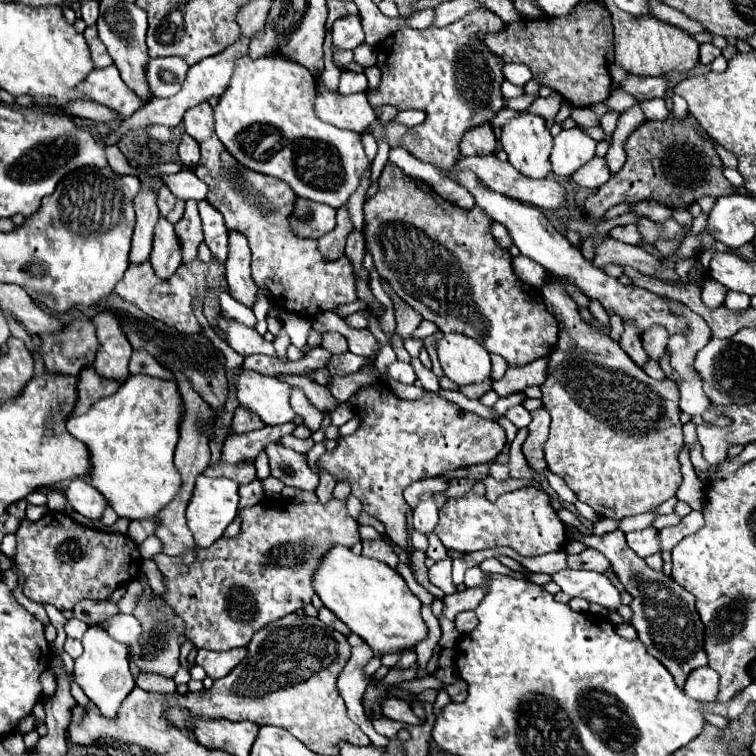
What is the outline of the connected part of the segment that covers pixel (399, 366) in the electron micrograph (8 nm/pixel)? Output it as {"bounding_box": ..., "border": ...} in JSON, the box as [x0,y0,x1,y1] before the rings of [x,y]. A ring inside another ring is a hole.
{"bounding_box":[389,361,417,385],"border":[[[395,361],[395,363],[389,367],[389,373],[391,373],[393,379],[397,379],[397,381],[401,381],[401,383],[405,383],[405,385],[411,385],[411,383],[417,379],[411,363],[403,363],[403,361]]]}

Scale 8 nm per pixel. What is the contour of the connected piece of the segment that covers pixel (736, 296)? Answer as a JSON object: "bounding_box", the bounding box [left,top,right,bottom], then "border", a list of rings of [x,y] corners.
{"bounding_box":[725,291,749,311],"border":[[[727,291],[725,297],[725,305],[731,311],[743,311],[745,307],[749,307],[749,297],[743,293],[735,293],[735,291]]]}

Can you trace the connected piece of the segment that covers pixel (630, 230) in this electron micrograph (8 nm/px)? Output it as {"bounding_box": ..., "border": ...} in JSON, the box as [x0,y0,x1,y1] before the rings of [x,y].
{"bounding_box":[609,225,641,245],"border":[[[621,225],[621,227],[613,227],[609,231],[609,235],[621,243],[629,243],[629,245],[641,245],[639,241],[639,233],[635,225]]]}

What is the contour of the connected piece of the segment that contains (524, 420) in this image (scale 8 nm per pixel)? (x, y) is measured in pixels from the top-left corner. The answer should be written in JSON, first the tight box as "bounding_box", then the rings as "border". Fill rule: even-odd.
{"bounding_box":[507,405,531,427],"border":[[[517,405],[517,407],[511,407],[507,411],[507,419],[515,425],[515,427],[527,427],[531,423],[531,413],[523,407],[523,405]]]}

